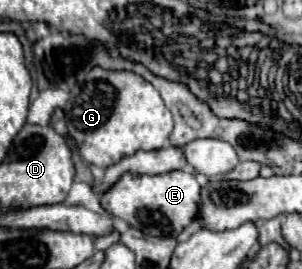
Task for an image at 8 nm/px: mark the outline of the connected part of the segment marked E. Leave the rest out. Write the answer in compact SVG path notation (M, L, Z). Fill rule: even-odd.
M170 171L164 175L132 175L126 173L120 181L100 197L102 207L114 217L124 219L134 229L146 235L178 235L200 213L200 183L194 173ZM160 213L160 215L154 215Z

